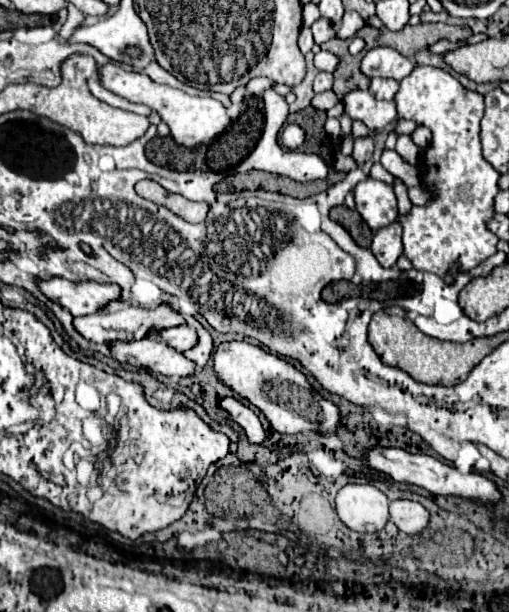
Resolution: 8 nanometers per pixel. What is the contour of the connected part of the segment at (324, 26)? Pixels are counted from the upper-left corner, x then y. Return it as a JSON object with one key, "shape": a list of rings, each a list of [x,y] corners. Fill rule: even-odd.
{"shape":[[[318,18],[318,20],[312,24],[312,34],[314,34],[316,44],[324,44],[324,42],[328,42],[330,38],[336,36],[336,30],[332,28],[330,20],[326,20],[326,18]]]}

